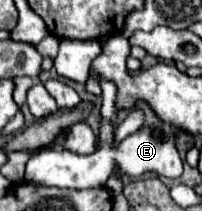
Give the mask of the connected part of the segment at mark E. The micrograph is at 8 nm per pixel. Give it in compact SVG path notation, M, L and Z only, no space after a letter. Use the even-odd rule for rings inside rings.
M100 80L102 88L102 110L100 110L100 134L96 150L88 156L80 156L76 152L70 152L66 148L42 148L32 152L28 164L26 164L26 180L36 186L58 186L58 188L102 188L106 182L118 174L118 176L142 176L148 172L156 172L160 176L178 178L182 174L182 160L176 150L176 136L164 134L152 126L142 126L122 142L114 146L114 134L116 134L116 94L118 88L114 88L114 82Z

